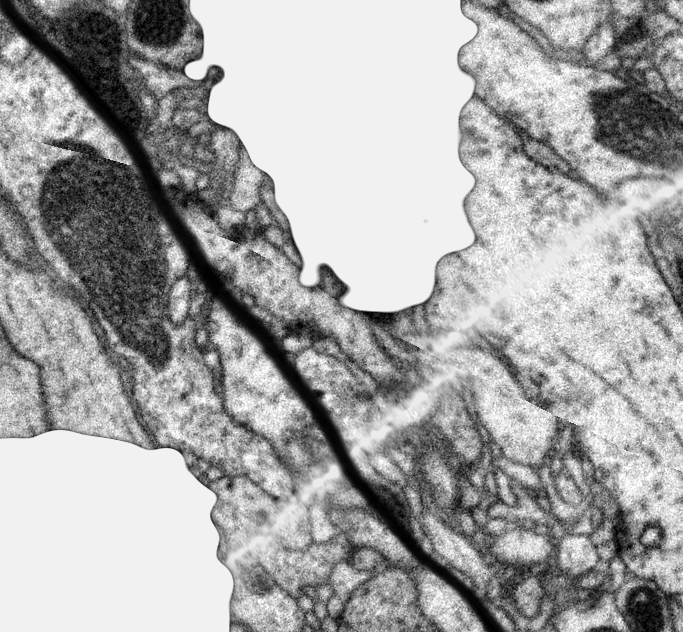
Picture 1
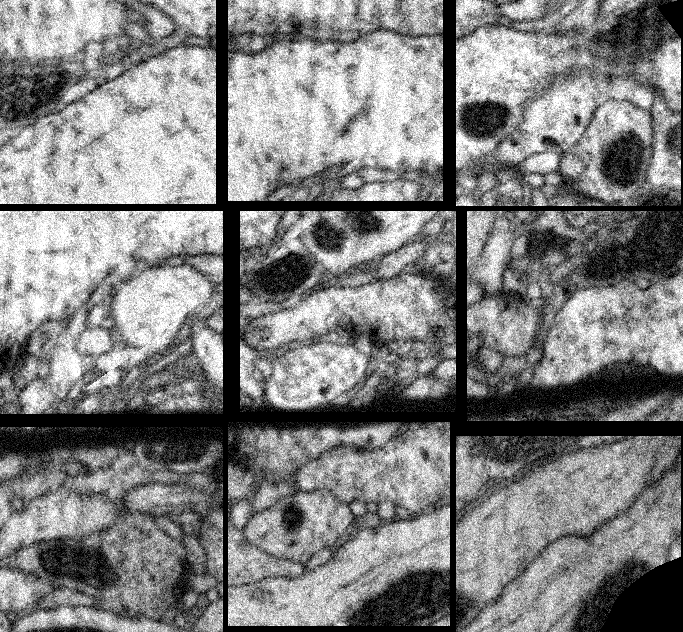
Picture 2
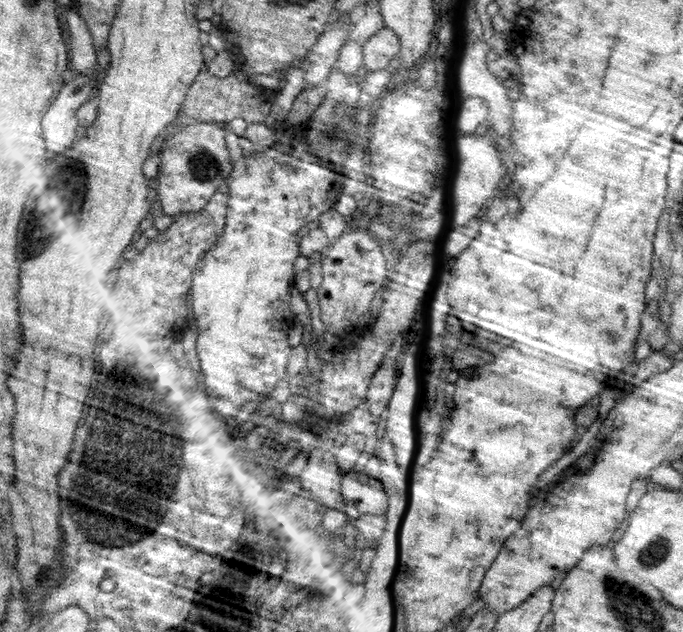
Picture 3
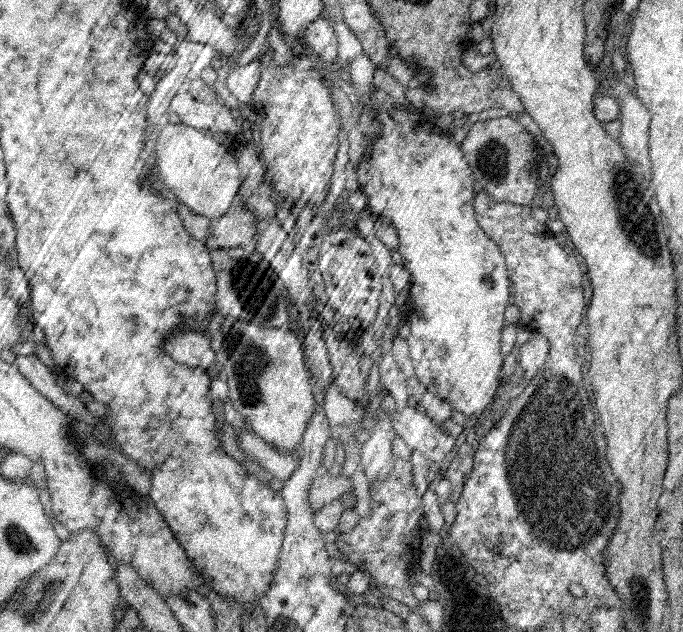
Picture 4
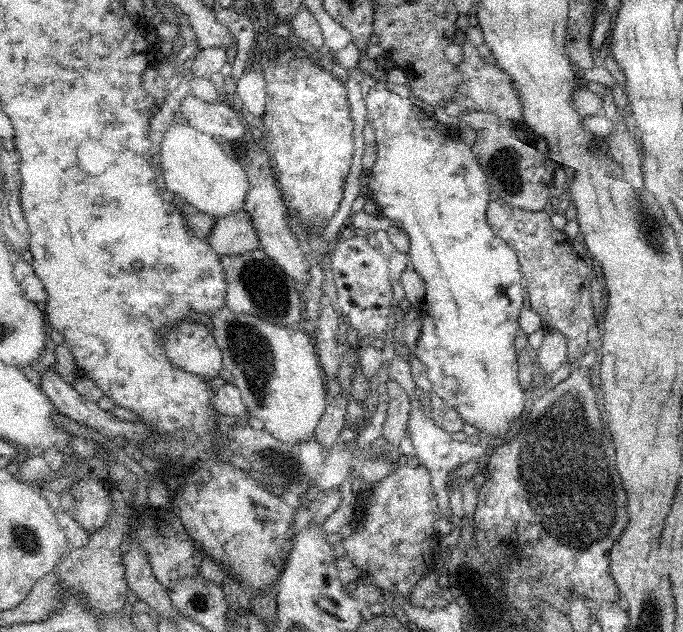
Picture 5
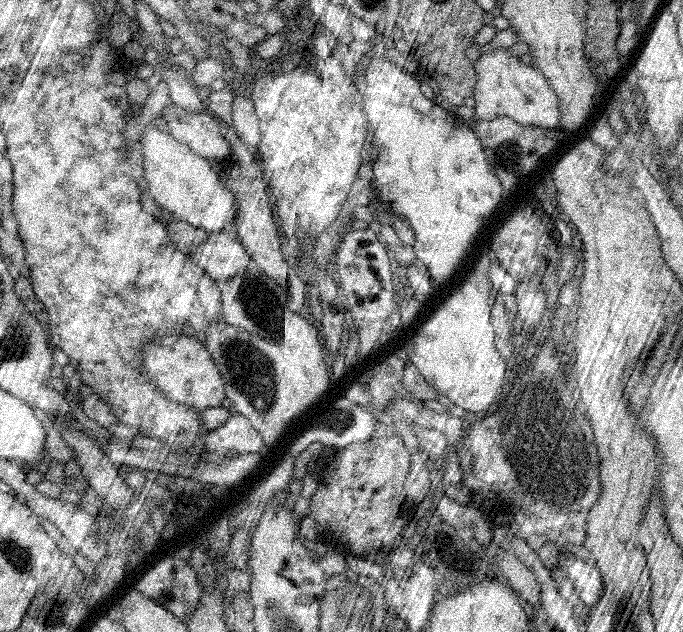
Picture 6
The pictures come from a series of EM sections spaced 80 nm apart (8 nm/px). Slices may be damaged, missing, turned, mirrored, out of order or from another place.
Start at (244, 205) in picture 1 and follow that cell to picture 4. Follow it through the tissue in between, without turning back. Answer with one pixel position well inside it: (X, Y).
(326, 489)

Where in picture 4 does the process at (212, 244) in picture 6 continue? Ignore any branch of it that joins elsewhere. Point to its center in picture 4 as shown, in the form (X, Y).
(238, 228)

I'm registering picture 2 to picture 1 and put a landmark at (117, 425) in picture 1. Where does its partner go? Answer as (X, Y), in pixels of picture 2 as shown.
(465, 541)

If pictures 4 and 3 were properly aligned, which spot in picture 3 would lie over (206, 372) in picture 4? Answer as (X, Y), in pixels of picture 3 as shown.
(463, 378)

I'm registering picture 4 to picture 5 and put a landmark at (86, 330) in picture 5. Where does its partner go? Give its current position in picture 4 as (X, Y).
(73, 324)

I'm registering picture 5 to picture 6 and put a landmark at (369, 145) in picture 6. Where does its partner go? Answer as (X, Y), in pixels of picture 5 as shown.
(365, 154)

